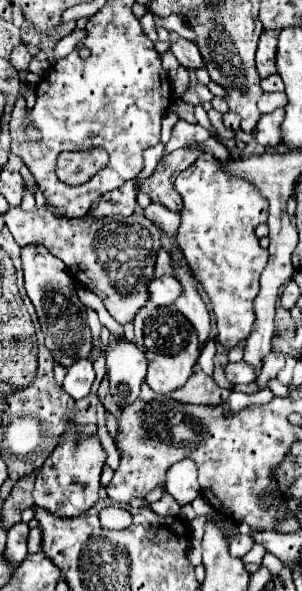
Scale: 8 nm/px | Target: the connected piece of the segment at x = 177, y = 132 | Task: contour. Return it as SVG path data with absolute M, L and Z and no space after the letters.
M178 119L178 123L172 129L170 141L164 147L164 156L184 147L186 143L200 143L200 141L206 141L208 137L210 133L204 127L190 125L184 119Z

